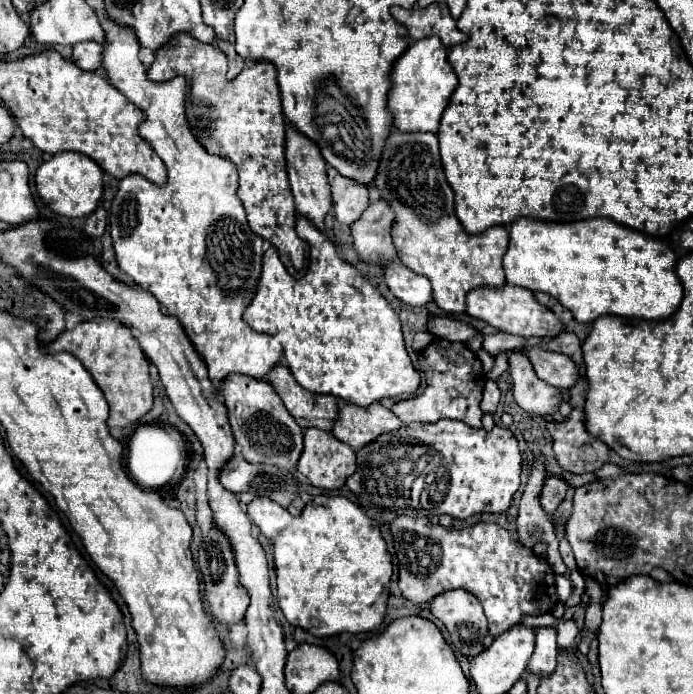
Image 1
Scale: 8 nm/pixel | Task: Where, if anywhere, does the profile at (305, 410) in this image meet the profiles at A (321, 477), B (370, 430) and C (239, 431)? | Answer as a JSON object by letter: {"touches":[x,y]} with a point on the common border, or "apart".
{"A":{"touches":[318,428]},"B":{"touches":[336,416]},"C":{"touches":[284,403]}}

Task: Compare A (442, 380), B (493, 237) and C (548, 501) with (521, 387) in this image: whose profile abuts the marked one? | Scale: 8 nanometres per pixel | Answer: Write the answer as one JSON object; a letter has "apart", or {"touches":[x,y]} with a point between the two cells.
{"A":"apart","B":"apart","C":"apart"}

